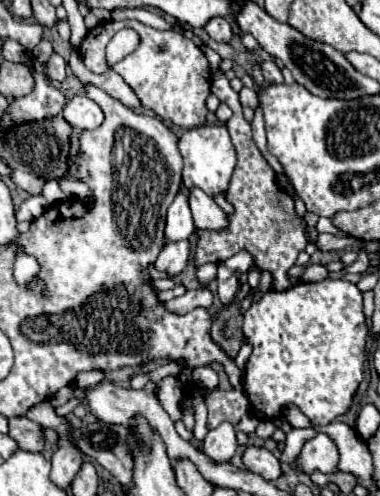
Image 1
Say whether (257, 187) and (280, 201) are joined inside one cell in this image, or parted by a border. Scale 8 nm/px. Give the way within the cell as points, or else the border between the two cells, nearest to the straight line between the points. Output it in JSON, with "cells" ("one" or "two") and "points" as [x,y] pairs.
{"cells":"one","points":[[266,201]]}

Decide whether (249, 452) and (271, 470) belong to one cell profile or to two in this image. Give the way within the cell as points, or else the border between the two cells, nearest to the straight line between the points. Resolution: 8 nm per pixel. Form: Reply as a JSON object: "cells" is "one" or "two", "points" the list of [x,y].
{"cells":"one","points":[[258,464]]}

